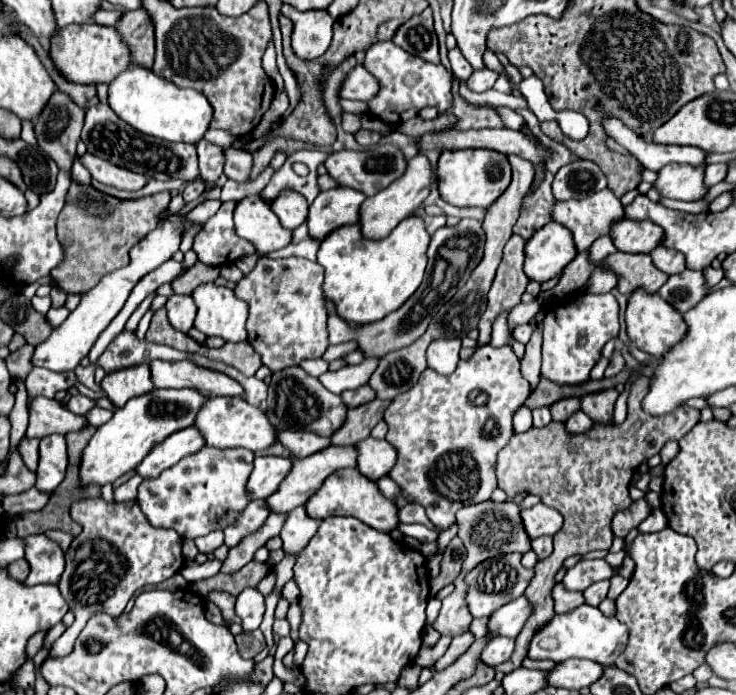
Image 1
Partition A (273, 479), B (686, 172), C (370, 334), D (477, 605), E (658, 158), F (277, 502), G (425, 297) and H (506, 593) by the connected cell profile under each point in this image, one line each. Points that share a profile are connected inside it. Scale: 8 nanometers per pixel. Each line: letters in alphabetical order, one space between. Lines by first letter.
A
B
C G
D H
E
F

